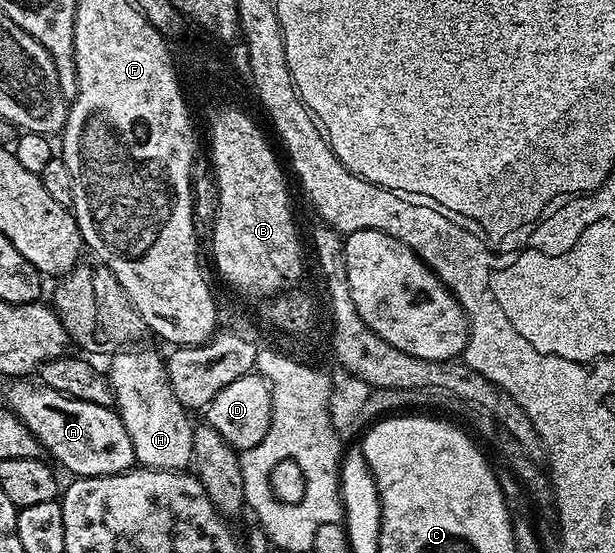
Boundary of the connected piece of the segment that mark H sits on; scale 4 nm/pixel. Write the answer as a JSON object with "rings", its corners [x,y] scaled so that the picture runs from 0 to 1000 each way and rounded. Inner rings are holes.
{"rings":[[[205,627],[179,649],[185,651],[174,664],[174,685],[187,743],[195,749],[200,770],[207,770],[228,844],[302,852],[314,837],[315,761],[307,761],[309,747],[278,705],[265,644],[249,629],[229,627]]]}

